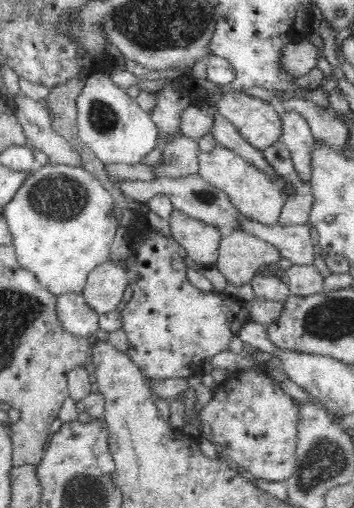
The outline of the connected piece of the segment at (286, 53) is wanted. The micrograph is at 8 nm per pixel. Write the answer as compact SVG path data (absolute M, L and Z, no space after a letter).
M308 40L287 43L280 50L282 70L295 77L303 76L317 67L318 57L318 48Z

